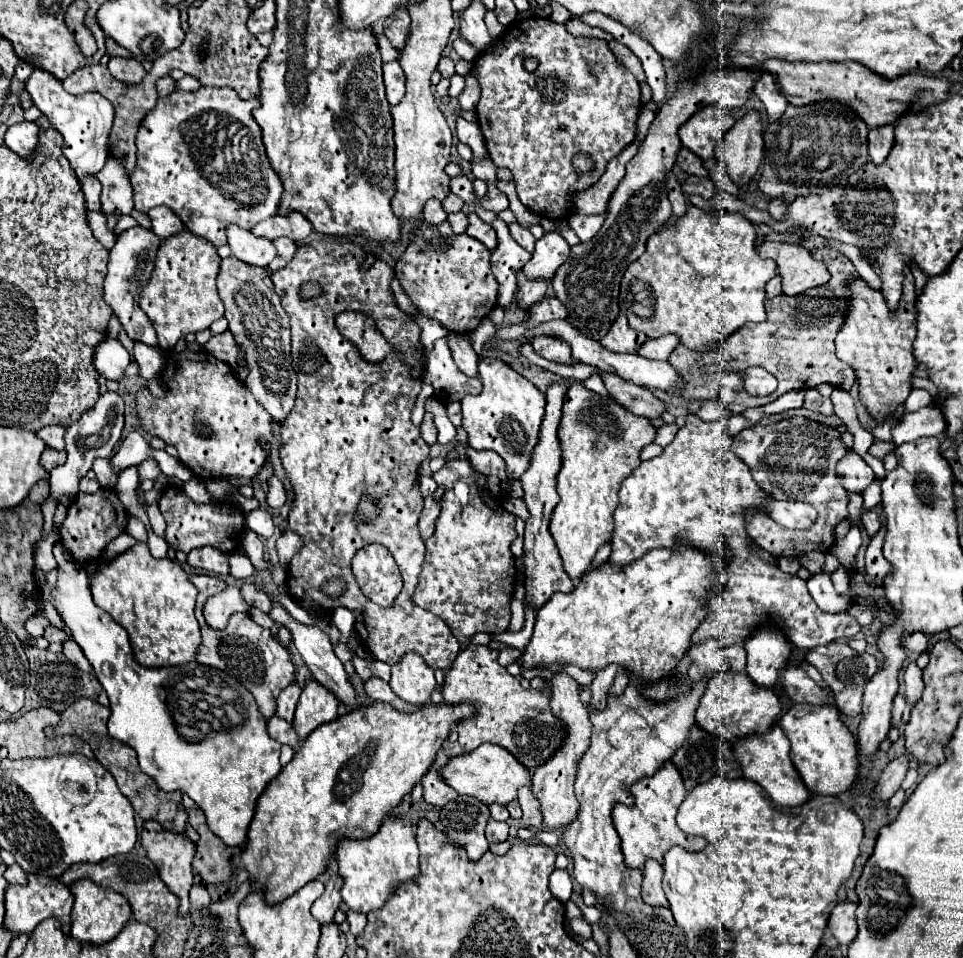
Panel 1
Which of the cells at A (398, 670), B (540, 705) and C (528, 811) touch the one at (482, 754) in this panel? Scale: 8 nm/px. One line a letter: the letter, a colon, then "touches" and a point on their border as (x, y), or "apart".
A: apart
B: touches (506, 751)
C: touches (519, 788)

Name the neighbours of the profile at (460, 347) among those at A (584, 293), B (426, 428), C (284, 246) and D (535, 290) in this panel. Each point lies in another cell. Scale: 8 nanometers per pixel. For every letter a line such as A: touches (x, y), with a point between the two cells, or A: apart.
A: apart
B: apart
C: apart
D: apart

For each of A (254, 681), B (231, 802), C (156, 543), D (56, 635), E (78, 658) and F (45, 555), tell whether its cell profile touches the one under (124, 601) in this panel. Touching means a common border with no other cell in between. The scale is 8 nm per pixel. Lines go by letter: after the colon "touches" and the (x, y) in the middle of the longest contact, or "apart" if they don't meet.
A: touches (195, 615)
B: touches (127, 634)
C: touches (152, 554)
D: apart
E: apart
F: apart

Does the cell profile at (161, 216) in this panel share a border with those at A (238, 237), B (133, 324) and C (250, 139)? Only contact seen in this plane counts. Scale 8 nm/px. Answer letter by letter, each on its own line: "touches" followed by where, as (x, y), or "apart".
A: apart
B: touches (155, 234)
C: touches (171, 210)

